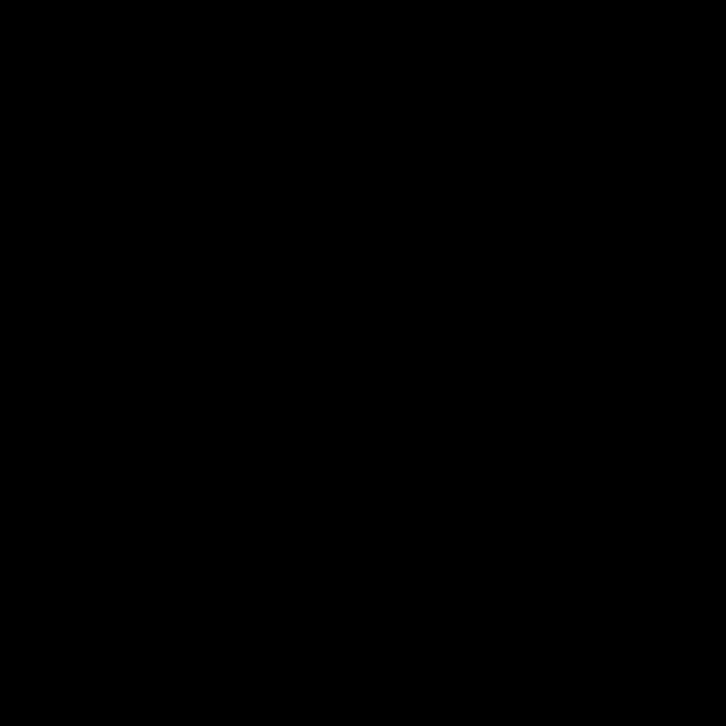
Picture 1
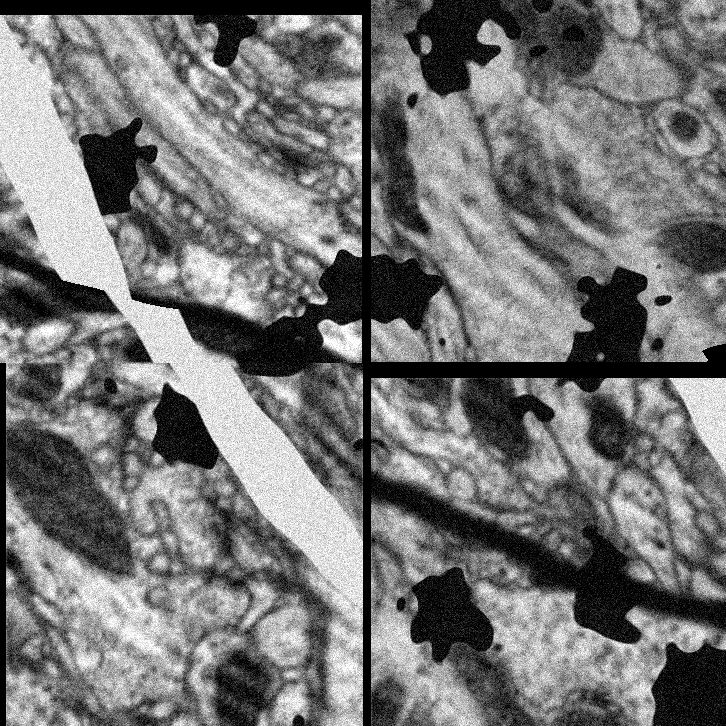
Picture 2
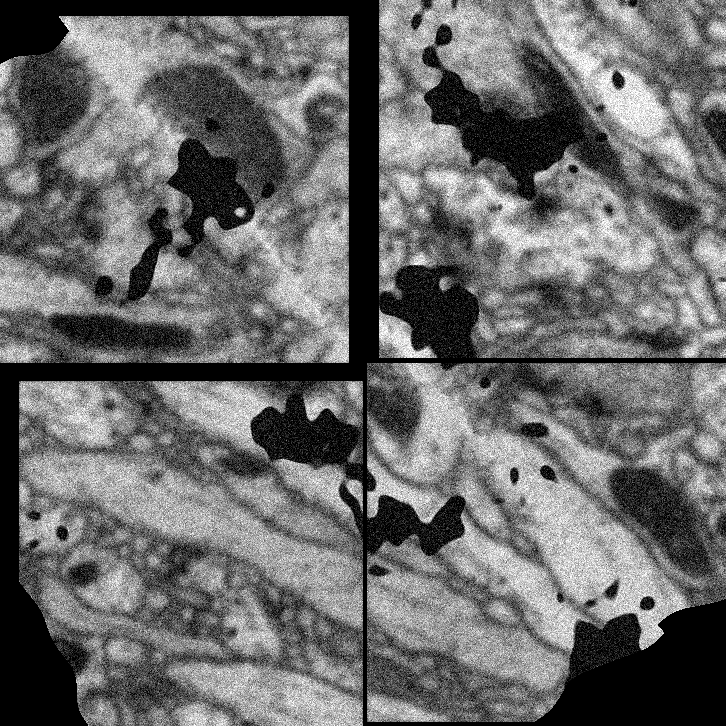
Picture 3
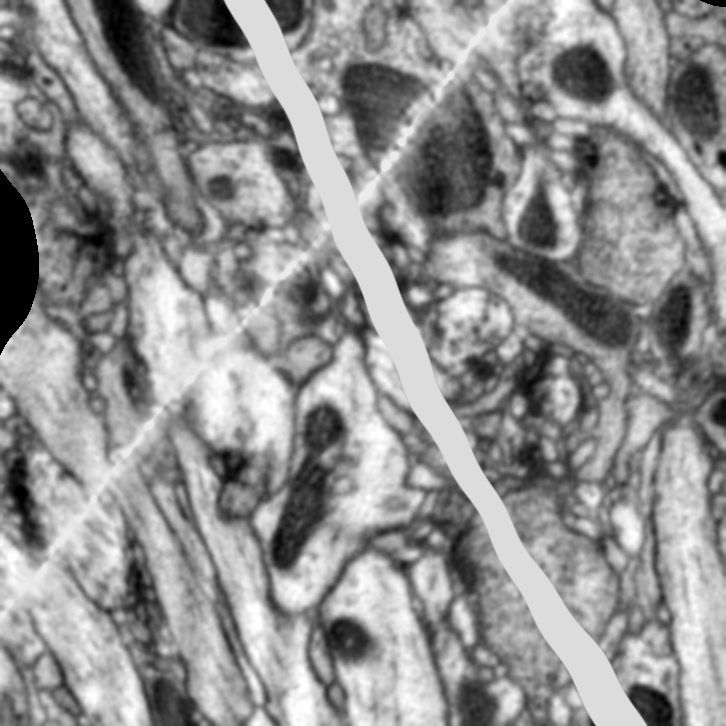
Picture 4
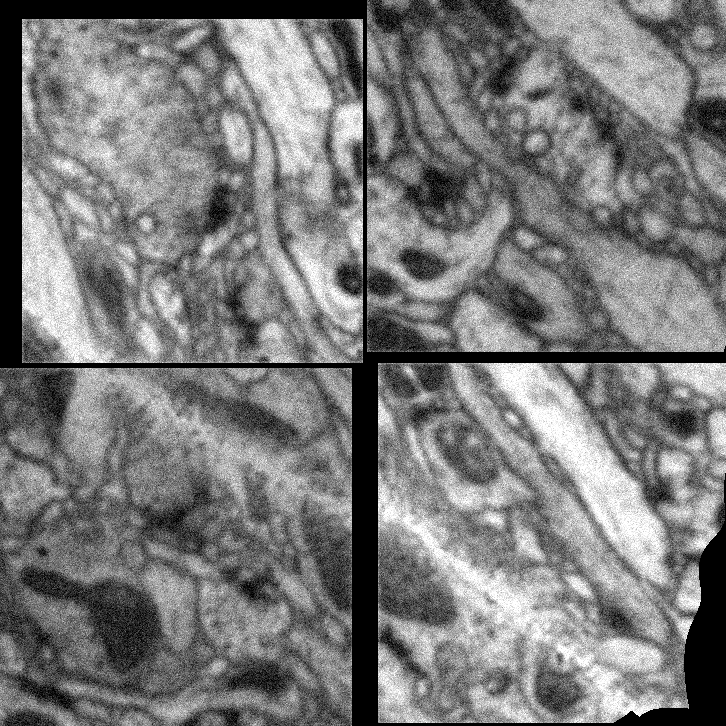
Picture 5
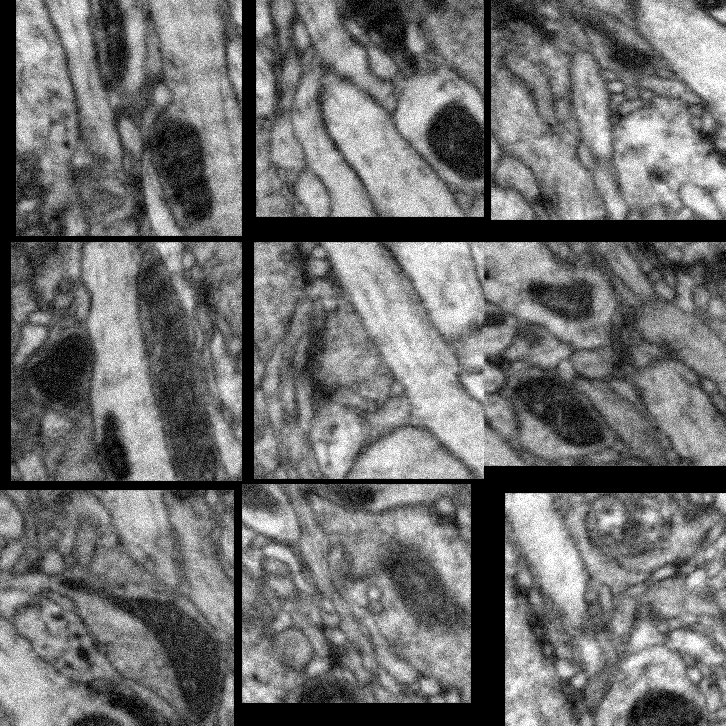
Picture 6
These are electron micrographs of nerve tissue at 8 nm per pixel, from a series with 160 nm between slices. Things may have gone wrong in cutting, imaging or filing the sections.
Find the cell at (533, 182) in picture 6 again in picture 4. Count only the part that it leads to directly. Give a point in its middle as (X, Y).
(236, 498)

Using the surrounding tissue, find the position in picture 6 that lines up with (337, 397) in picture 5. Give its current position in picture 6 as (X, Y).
(472, 458)

